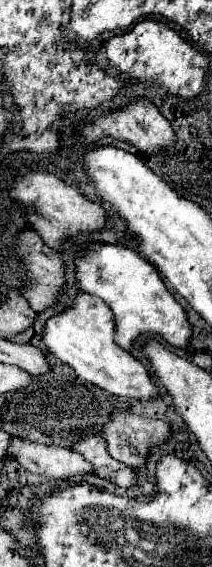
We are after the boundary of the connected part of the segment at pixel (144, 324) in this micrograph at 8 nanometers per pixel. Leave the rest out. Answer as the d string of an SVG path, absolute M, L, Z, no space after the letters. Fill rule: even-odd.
M92 242L77 259L77 281L83 291L101 297L115 313L117 343L131 351L131 345L141 337L159 337L173 347L187 349L193 327L177 299L167 291L155 267L135 251L121 245Z

